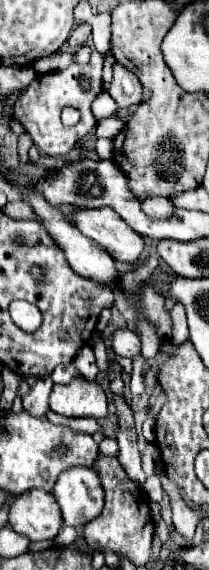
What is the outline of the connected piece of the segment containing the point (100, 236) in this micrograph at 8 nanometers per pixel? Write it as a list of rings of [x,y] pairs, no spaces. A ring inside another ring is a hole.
[[[72,207],[70,221],[74,221],[80,233],[106,249],[114,259],[134,263],[144,251],[142,237],[130,229],[126,221],[122,221],[112,209]]]

